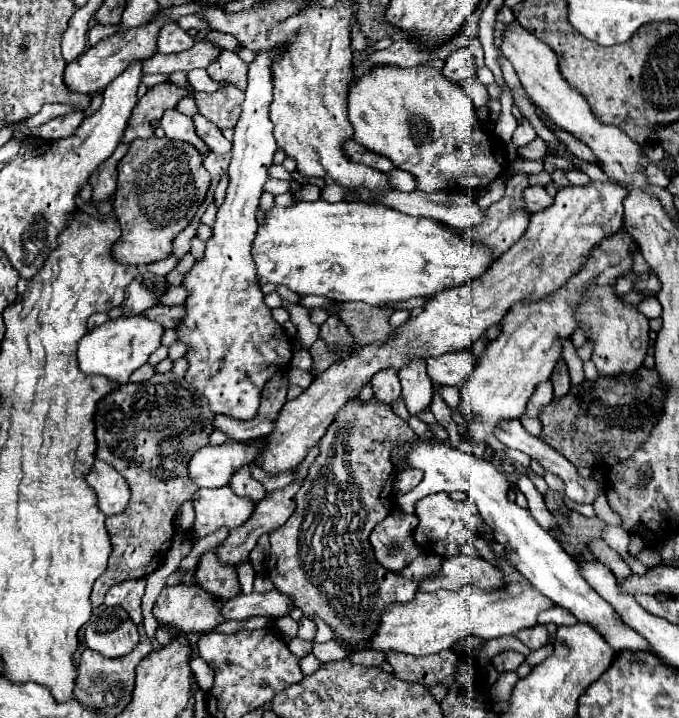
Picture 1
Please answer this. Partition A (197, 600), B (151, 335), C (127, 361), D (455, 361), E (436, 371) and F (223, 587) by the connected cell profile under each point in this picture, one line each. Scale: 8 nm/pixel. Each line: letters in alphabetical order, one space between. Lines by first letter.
A
B C
D E
F

